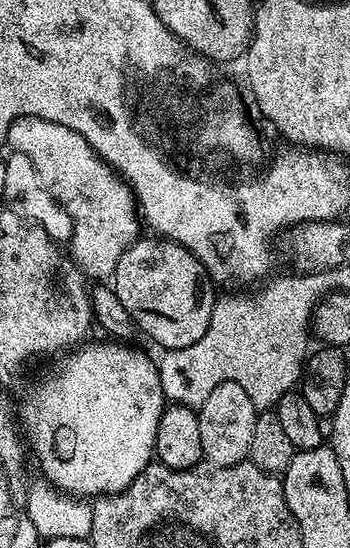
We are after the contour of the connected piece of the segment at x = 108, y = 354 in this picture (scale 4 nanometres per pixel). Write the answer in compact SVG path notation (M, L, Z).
M124 341L92 342L67 352L59 360L60 368L45 377L44 384L18 411L27 446L40 462L39 474L77 497L116 495L132 484L134 477L153 462L158 421L166 406L159 366L146 352Z

